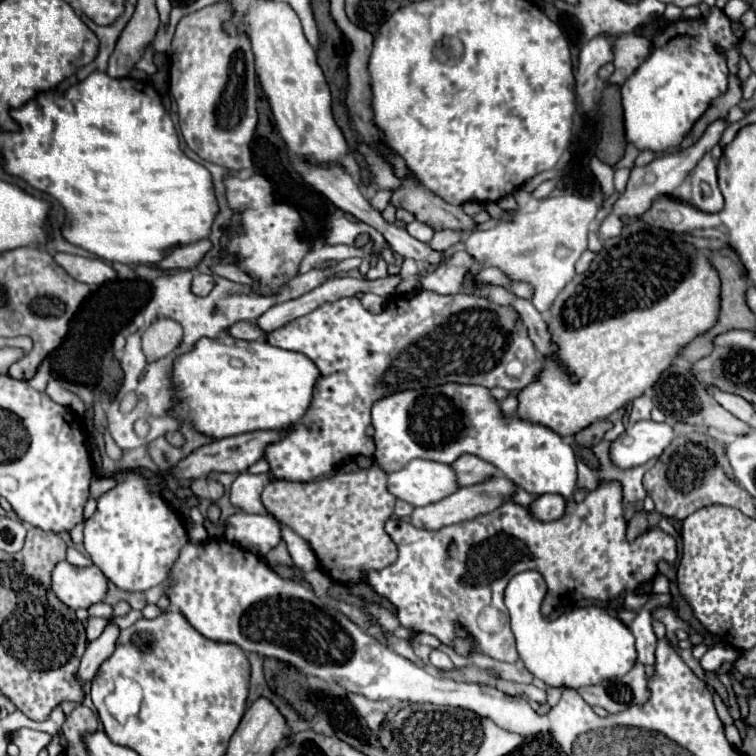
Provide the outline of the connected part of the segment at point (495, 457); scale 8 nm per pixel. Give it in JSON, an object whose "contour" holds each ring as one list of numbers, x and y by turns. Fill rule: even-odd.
{"contour":[[444,383,444,385,436,385,436,387,424,387,424,389,406,389,406,391,398,391,398,393,392,393,388,397,382,397,378,399,374,405,372,405,372,427,374,427,374,461,378,463,378,467,386,473,394,473,398,469,402,469,406,463,410,463,412,459,430,459,430,461,438,461,438,463,446,463,446,465,452,465,460,455,476,455,492,465,498,467,498,471,504,475,504,477,512,477,512,481,516,481,516,485,520,485,522,489,526,489,528,493,536,493,536,495,544,495,544,493,560,493,564,497,570,497,576,489,576,457,574,457,574,451,570,445,564,443,564,439,554,433,552,429,548,429,546,425,540,425,540,423,532,423,532,421,524,421,520,417,506,417,502,415,502,407,500,403,490,395,490,389,482,387,482,385,460,385,460,383]]}

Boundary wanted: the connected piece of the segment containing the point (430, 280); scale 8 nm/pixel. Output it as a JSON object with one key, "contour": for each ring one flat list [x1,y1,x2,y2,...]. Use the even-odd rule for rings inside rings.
{"contour":[[454,251,450,253,428,277,424,277,422,287,434,293,444,293,444,295,452,295,458,293,464,281,464,275,470,271,474,259,468,251]]}

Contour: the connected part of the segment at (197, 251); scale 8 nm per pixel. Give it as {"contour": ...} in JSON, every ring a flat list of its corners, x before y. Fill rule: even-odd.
{"contour":[[204,239,192,245,182,245,172,249,160,263,156,263,160,269,196,269,202,257,212,249,212,241]]}

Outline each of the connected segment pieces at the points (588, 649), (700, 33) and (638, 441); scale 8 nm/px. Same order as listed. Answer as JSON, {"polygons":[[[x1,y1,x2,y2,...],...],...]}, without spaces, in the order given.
{"polygons":[[[538,571,514,575,504,591,520,659,534,677,542,679,550,687,580,689,586,685,600,685,606,679,622,677,634,667,634,635,618,617,612,617,604,607,590,605,548,621,540,613,544,591,546,583]],[[714,7,710,17,678,21,674,23,672,33,676,33,676,29,680,33,684,29,684,33,690,35,670,37,672,27,666,27,664,33,654,39,650,57,622,85,626,139,640,151,652,149,654,153,660,153,678,147,692,129,694,121,708,109,712,97,724,93,728,85,726,57,718,51,718,47,730,49,736,43,730,19]],[[638,421,612,443,610,457,622,469,644,465,648,459,660,457,674,437,676,433,670,423]]]}

